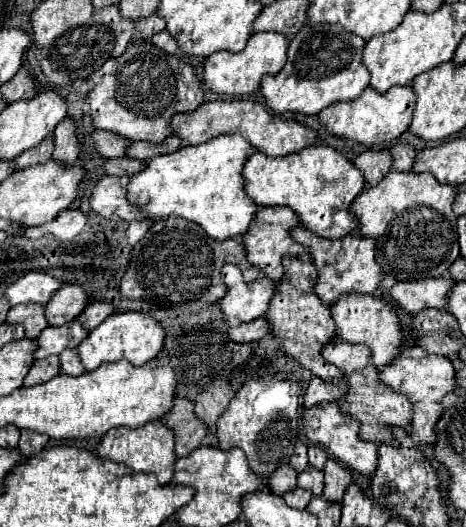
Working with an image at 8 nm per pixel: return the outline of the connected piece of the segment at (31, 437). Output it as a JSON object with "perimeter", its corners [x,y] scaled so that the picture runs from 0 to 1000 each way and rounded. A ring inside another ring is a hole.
{"perimeter":[[[45,814],[41,856],[45,856],[54,867],[67,867],[67,863],[92,856],[92,848],[101,844],[101,837],[105,837],[101,825],[88,825],[88,822],[75,822],[75,818],[62,818],[62,814]]]}

